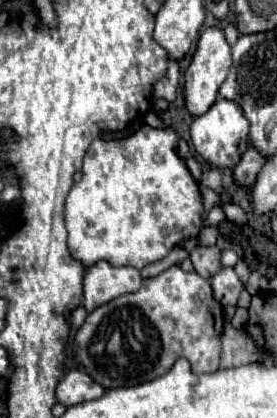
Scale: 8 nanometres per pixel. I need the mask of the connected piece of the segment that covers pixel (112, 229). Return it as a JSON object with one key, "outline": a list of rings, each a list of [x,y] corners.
{"outline":[[[142,126],[122,140],[94,140],[84,156],[82,180],[76,182],[66,198],[66,230],[68,248],[84,266],[106,260],[112,266],[136,266],[162,260],[178,242],[196,236],[200,228],[200,212],[204,220],[204,206],[200,190],[184,160],[178,156],[178,134],[172,128]]]}

